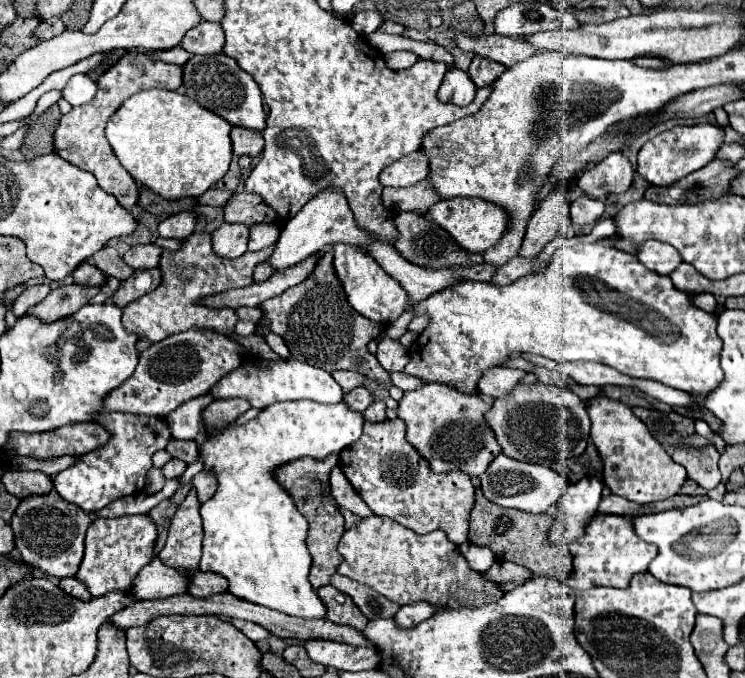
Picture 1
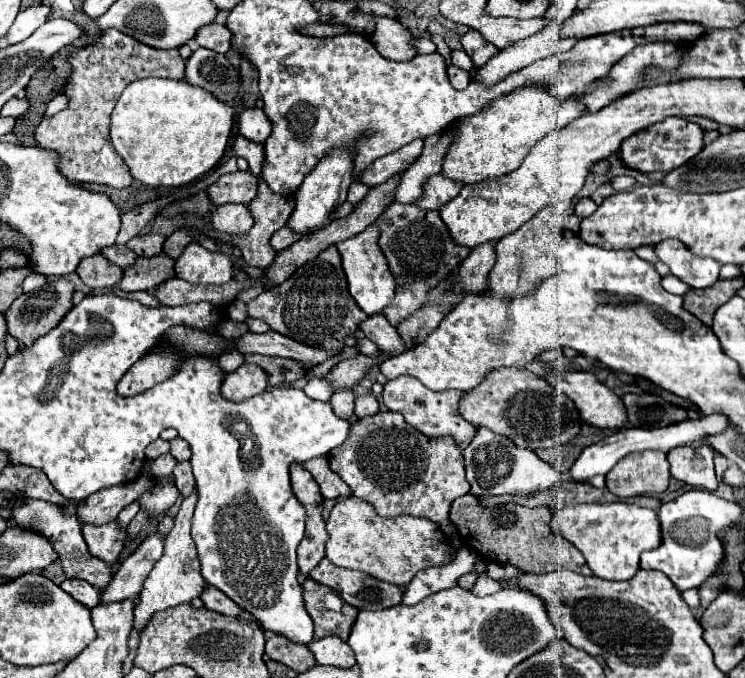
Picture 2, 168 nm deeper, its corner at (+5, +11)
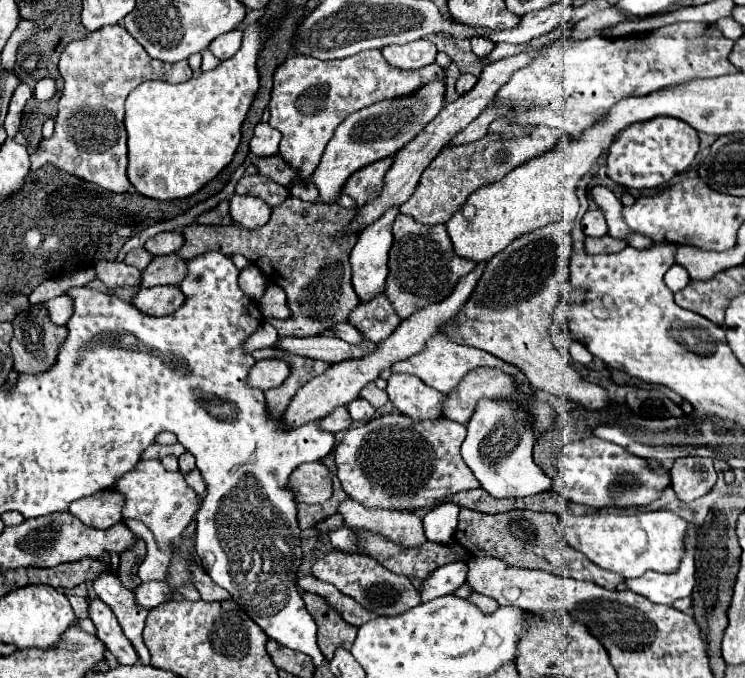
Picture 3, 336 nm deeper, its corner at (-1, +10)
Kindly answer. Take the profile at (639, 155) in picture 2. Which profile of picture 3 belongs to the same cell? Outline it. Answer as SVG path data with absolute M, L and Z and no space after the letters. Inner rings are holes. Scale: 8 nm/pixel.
M656 116L646 122L632 124L616 134L606 154L606 174L624 188L656 188L686 170L698 154L698 132L684 120Z

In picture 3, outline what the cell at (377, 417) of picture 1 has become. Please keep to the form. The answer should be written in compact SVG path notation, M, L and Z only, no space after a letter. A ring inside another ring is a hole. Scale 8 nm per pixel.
M364 398L352 400L346 408L348 408L348 414L350 414L350 418L352 418L354 422L368 422L368 420L372 420L374 414L376 414L376 408L374 408L368 400L364 400Z

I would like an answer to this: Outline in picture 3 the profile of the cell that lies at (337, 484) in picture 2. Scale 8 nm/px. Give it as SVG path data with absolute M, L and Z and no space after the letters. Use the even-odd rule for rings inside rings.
M308 462L292 472L288 488L294 492L296 502L322 504L332 496L332 478L324 464Z

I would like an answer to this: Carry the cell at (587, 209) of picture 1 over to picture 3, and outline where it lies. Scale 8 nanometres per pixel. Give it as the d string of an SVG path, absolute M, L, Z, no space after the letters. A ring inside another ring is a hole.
M590 210L582 218L582 232L590 238L602 238L608 234L608 226L604 220L604 214L600 210Z

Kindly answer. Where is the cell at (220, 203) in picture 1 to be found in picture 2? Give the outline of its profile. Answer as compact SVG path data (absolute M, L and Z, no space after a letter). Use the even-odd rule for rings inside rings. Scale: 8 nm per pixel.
M236 171L222 175L216 183L212 183L206 193L210 201L220 207L226 203L250 203L256 197L258 177L254 177L248 171Z

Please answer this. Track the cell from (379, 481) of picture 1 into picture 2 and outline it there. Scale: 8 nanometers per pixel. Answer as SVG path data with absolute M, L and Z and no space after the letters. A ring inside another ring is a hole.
M376 413L364 419L358 419L348 439L330 451L328 455L330 467L334 473L338 473L348 487L352 489L352 495L368 501L374 505L376 513L382 517L400 517L400 515L412 515L412 517L426 517L440 525L440 529L450 537L458 537L458 527L450 521L450 505L456 497L462 497L470 491L470 485L466 481L464 473L464 461L462 453L456 447L456 443L450 437L444 439L430 439L422 433L418 433L414 427L410 427L400 413Z

